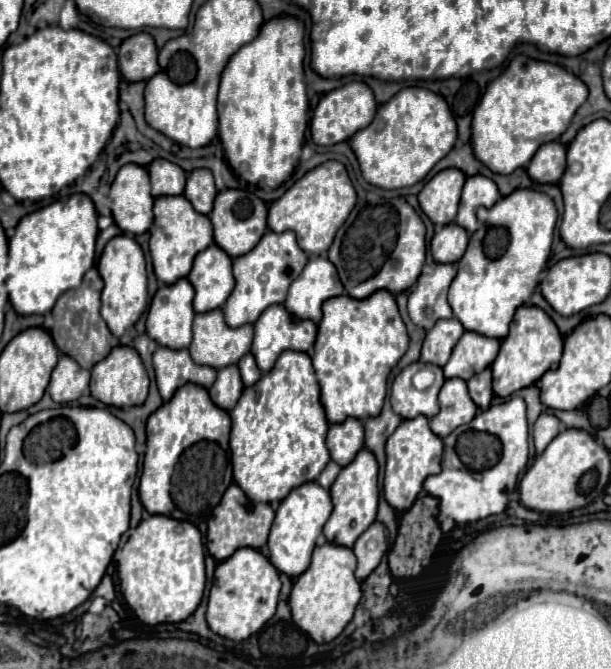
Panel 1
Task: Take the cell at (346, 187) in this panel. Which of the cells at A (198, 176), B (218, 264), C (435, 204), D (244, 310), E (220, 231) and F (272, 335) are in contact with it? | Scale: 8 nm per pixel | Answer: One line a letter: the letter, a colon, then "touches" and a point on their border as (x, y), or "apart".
A: apart
B: apart
C: apart
D: touches (295, 238)
E: touches (267, 215)
F: apart

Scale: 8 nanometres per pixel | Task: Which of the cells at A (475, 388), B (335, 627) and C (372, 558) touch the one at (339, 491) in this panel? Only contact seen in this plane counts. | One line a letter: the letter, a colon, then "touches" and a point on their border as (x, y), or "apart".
A: apart
B: touches (337, 544)
C: touches (363, 532)

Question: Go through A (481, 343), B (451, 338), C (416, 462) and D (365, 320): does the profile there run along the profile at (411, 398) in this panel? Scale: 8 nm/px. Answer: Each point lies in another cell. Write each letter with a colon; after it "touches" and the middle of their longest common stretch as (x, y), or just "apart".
A: touches (443, 372)
B: touches (430, 363)
C: touches (416, 416)
D: touches (389, 381)

